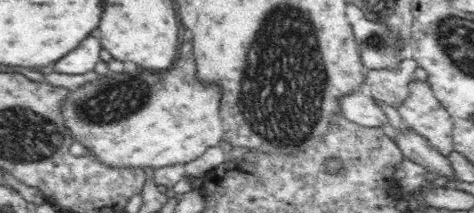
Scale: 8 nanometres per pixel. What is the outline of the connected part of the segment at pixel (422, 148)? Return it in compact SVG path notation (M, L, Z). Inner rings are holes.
M403 125L400 129L394 129L393 132L393 139L406 159L425 166L429 172L446 175L450 181L455 180L448 157L430 146L426 137Z

